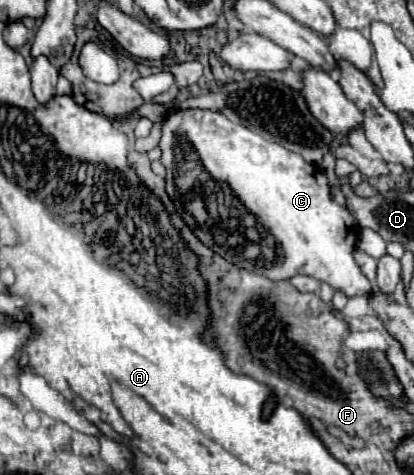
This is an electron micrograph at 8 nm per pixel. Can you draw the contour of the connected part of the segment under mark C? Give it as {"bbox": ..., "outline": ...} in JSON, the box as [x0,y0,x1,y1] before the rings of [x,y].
{"bbox":[160,106,372,296],"outline":[[[174,106],[168,110],[168,114],[166,114],[164,122],[162,122],[160,148],[162,148],[162,162],[166,166],[166,192],[174,200],[178,214],[190,226],[190,230],[206,246],[210,246],[216,254],[220,254],[228,262],[232,262],[232,264],[236,264],[236,266],[240,266],[240,268],[244,268],[248,272],[262,274],[262,276],[266,276],[270,280],[286,280],[286,278],[292,278],[294,274],[306,274],[306,276],[312,276],[316,280],[328,282],[332,288],[342,290],[346,296],[368,296],[372,292],[372,286],[370,286],[368,278],[360,272],[358,264],[354,262],[354,248],[356,248],[356,238],[358,238],[358,226],[354,226],[352,214],[344,206],[340,206],[340,204],[336,204],[332,200],[330,184],[328,184],[328,178],[324,176],[324,172],[320,168],[316,168],[314,164],[308,164],[300,154],[282,148],[276,142],[264,140],[260,134],[248,130],[246,126],[230,122],[226,116],[222,116],[218,112],[210,112],[210,110],[176,110],[174,112]]]}

